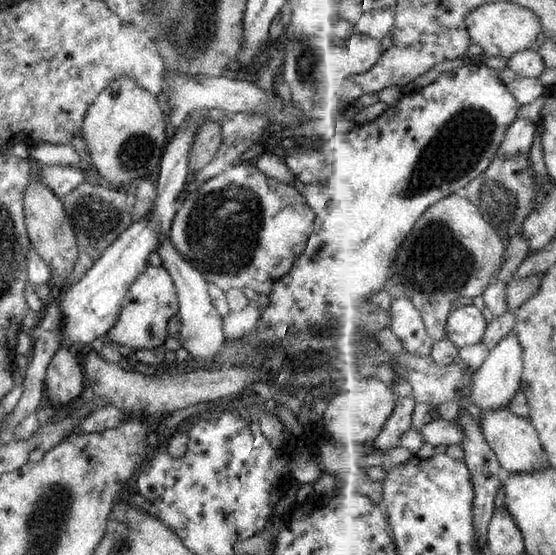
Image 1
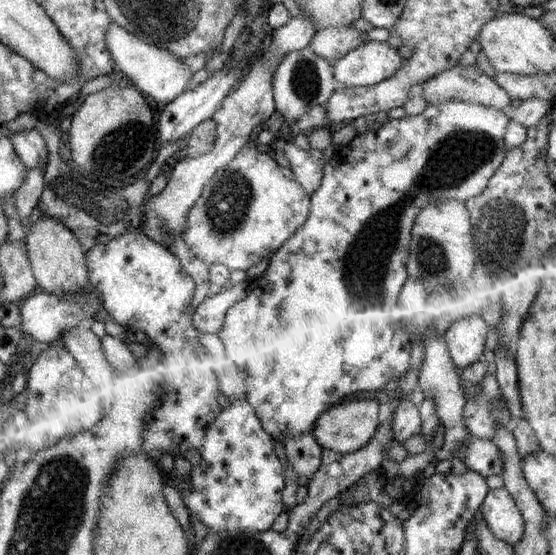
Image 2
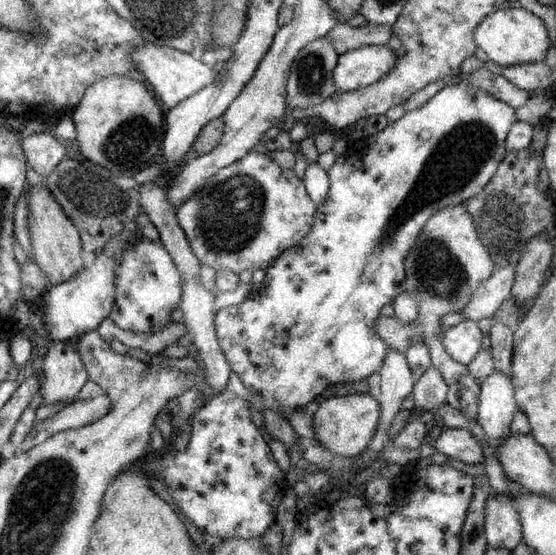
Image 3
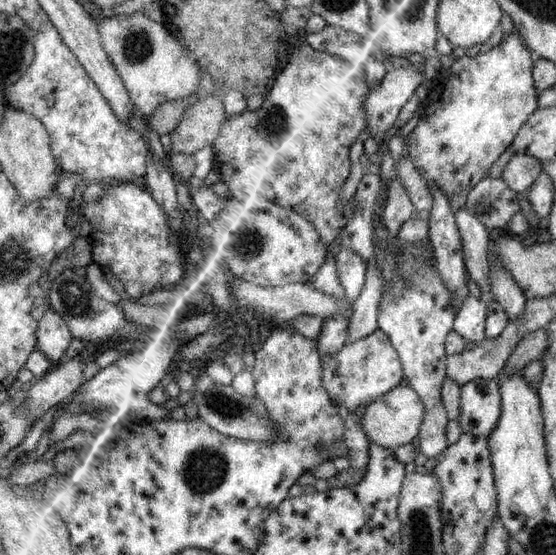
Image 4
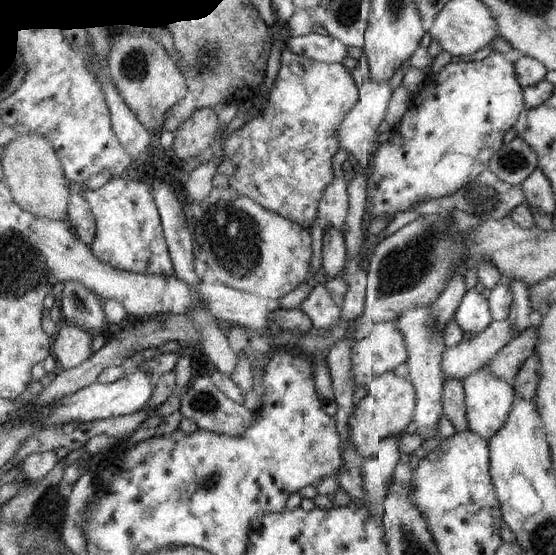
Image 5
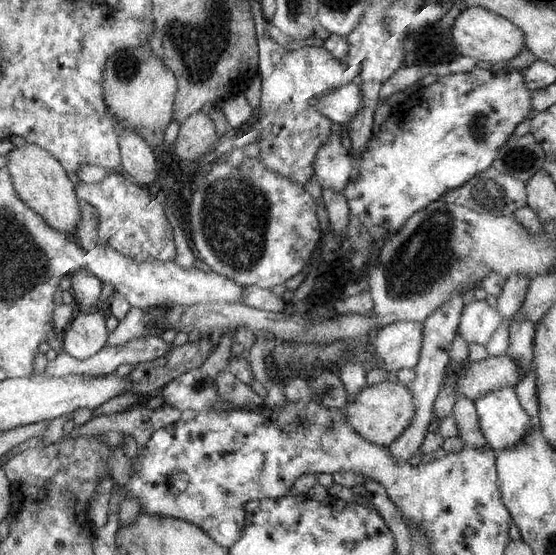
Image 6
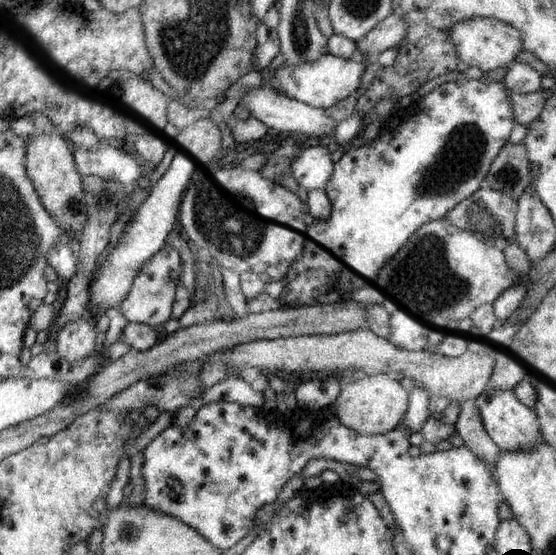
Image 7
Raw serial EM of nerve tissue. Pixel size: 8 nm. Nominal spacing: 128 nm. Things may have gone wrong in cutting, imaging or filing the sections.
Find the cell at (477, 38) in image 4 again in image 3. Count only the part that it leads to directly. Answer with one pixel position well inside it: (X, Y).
(510, 37)

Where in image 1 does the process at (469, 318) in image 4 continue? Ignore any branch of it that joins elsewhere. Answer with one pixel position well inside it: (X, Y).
(466, 327)

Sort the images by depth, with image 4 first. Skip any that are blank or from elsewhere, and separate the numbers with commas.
4, 5, 6, 7, 1, 3, 2

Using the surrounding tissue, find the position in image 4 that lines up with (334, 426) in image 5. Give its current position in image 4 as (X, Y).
(339, 418)

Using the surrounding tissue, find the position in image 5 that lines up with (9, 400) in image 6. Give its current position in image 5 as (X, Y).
(0, 416)

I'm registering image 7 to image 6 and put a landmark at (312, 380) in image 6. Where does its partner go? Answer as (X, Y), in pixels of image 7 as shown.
(314, 375)

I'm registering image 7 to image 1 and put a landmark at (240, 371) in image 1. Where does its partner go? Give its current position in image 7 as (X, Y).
(248, 348)

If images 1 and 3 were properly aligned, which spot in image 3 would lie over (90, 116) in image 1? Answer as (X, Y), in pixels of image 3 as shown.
(87, 99)

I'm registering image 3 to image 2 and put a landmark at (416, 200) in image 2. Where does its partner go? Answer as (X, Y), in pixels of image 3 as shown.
(420, 203)

